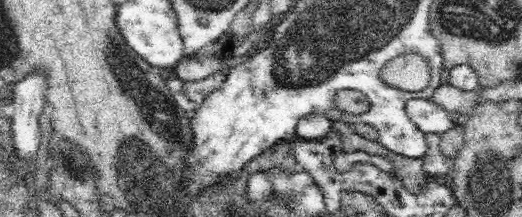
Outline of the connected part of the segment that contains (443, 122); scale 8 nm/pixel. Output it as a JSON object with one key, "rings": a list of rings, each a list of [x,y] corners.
{"rings":[[[408,99],[405,106],[410,121],[424,133],[444,133],[456,125],[452,114],[431,99]]]}

